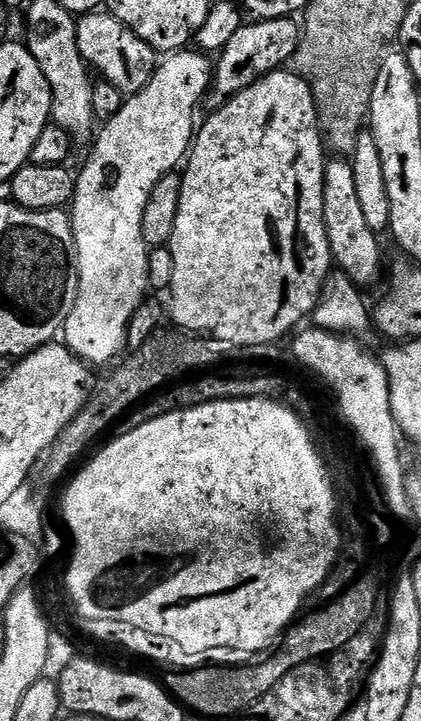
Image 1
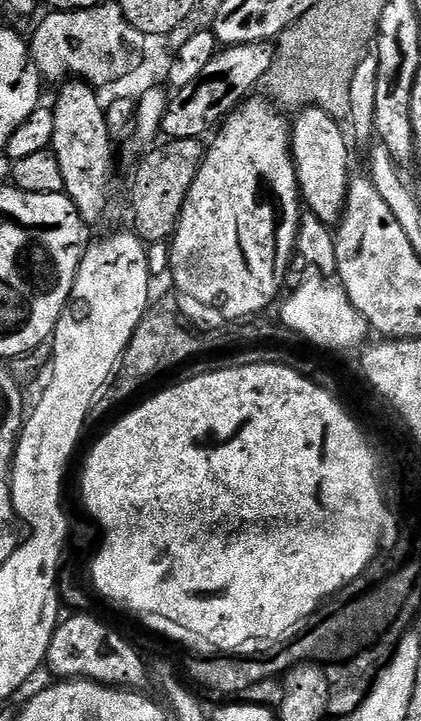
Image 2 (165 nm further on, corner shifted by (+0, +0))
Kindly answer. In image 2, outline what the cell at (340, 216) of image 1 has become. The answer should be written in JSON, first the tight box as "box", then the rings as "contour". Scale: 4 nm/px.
{"box":[290,106,350,225],"contour":[[[309,106],[297,116],[300,117],[296,121],[293,119],[290,124],[292,130],[292,161],[296,167],[296,181],[300,187],[300,198],[303,207],[311,215],[318,217],[323,224],[339,225],[340,217],[344,214],[344,203],[348,200],[348,186],[350,183],[350,175],[348,176],[349,137],[346,132],[346,137],[344,137],[344,132],[340,129],[343,128],[341,121],[335,120],[330,114],[326,114],[326,110]]]}

